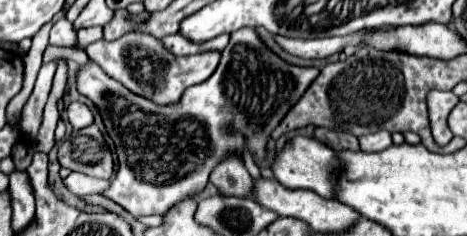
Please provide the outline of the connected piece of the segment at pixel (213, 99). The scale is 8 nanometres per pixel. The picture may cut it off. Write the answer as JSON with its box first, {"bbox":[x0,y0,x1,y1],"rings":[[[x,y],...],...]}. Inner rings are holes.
{"bbox":[76,27,318,217],"rings":[[[242,27],[230,35],[230,43],[222,51],[220,65],[210,79],[200,85],[188,87],[182,93],[180,101],[168,105],[158,105],[152,99],[134,95],[122,83],[108,77],[96,63],[80,67],[76,87],[100,109],[108,135],[112,137],[118,151],[118,171],[104,195],[136,217],[164,215],[164,211],[168,211],[172,205],[192,197],[194,193],[204,191],[210,173],[226,157],[242,157],[244,149],[248,147],[254,161],[264,161],[272,131],[300,101],[300,97],[318,77],[318,73],[318,67],[298,67],[278,57],[272,49],[268,49],[268,45],[252,27]]]}

